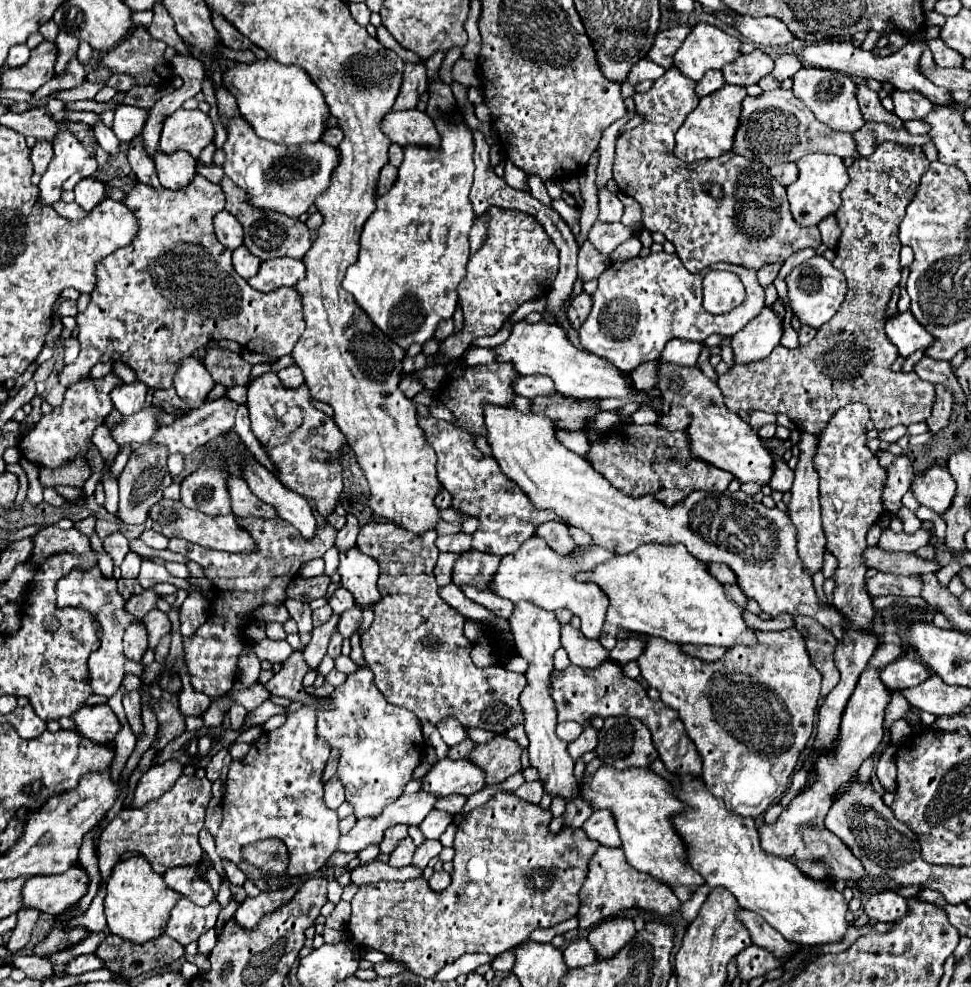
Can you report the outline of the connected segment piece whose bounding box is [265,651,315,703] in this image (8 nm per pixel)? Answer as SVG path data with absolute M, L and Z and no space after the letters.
M295 651L287 661L283 661L279 675L273 675L273 679L265 687L269 689L271 695L287 697L287 699L299 701L299 703L313 703L315 697L307 695L302 683L304 676L309 671L310 668L305 663L303 655L299 651Z

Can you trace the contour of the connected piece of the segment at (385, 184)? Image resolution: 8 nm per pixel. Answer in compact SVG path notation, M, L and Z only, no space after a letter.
M385 165L381 169L381 175L379 175L379 181L377 181L377 195L383 195L391 189L391 185L395 183L397 179L397 169L393 165Z

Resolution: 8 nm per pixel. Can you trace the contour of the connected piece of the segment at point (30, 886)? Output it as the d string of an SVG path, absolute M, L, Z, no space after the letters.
M73 865L63 875L31 877L21 891L23 909L35 909L45 915L59 915L87 893L87 885L87 871L83 867L79 869L79 865Z

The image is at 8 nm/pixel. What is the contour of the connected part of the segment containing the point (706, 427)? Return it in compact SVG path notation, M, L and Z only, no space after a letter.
M659 361L655 389L659 389L661 393L657 423L663 425L665 429L687 431L691 441L691 453L695 453L695 457L703 457L703 461L707 461L709 465L733 473L733 477L739 479L741 483L747 481L757 481L759 485L769 483L773 475L771 453L765 449L757 431L739 415L731 413L725 407L715 381L705 377L699 367L685 367Z

